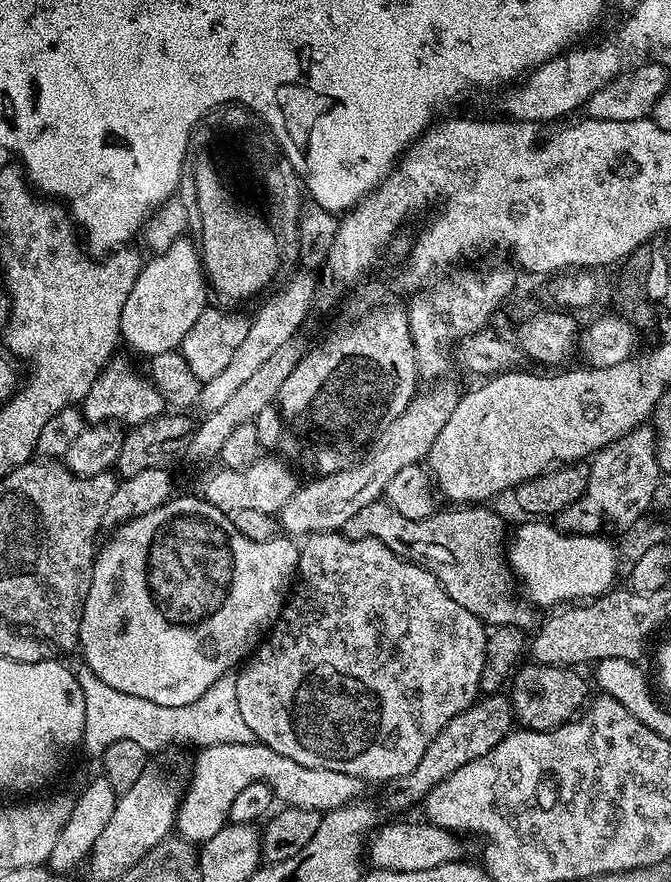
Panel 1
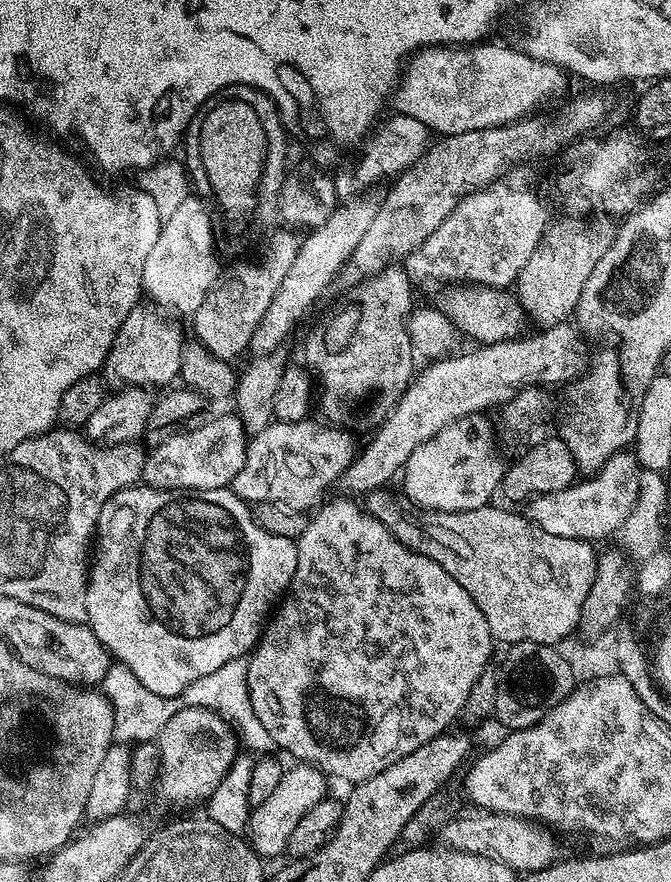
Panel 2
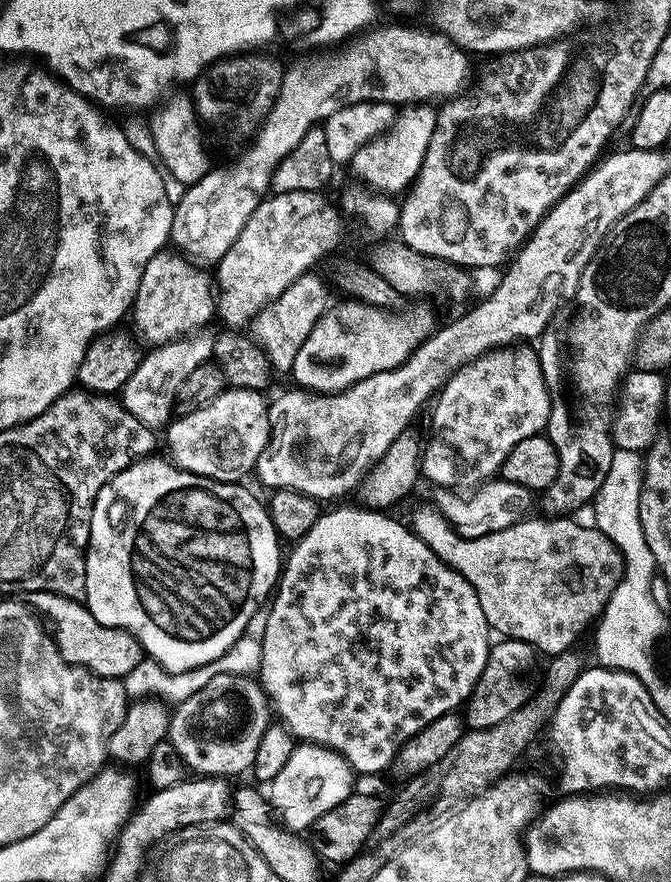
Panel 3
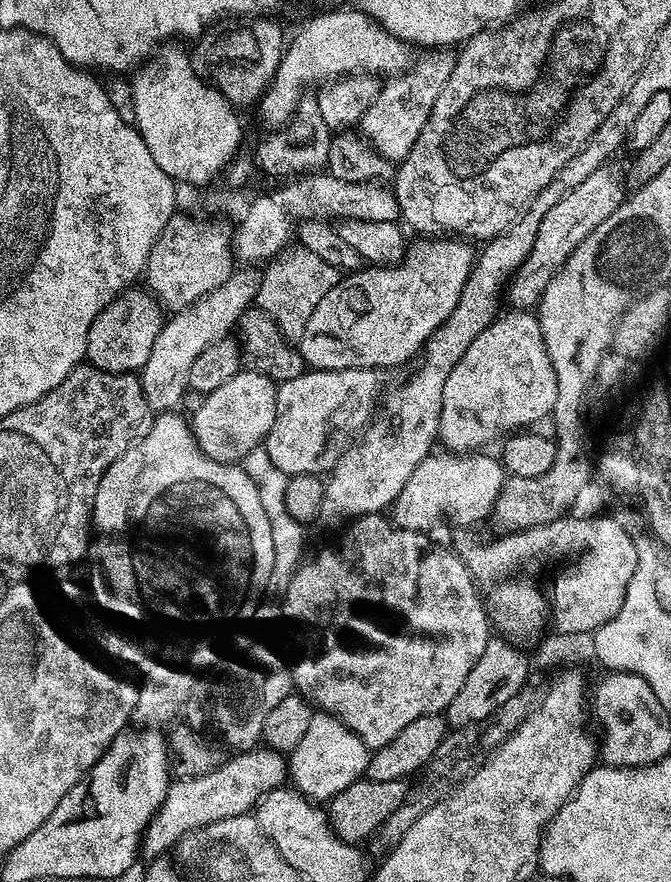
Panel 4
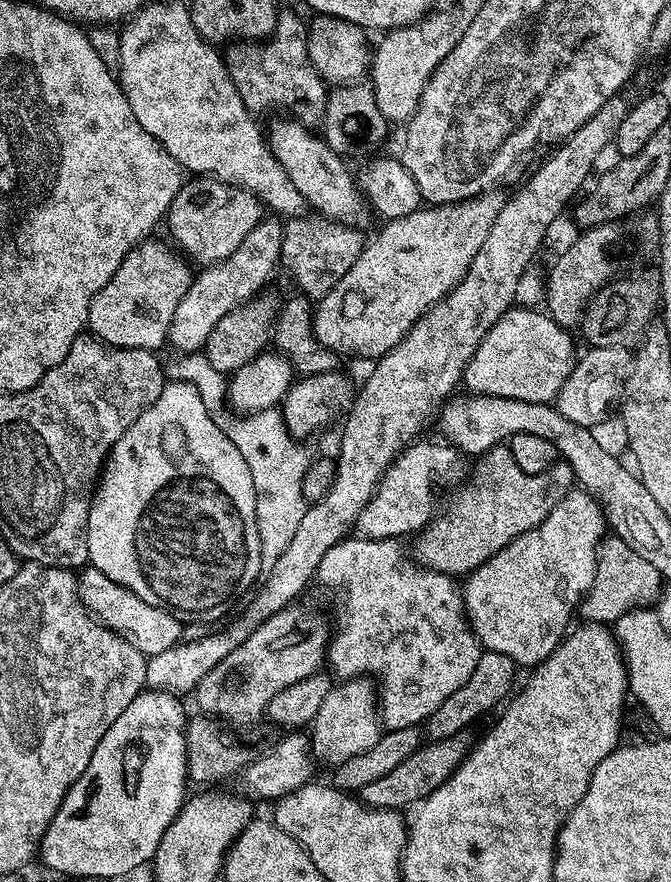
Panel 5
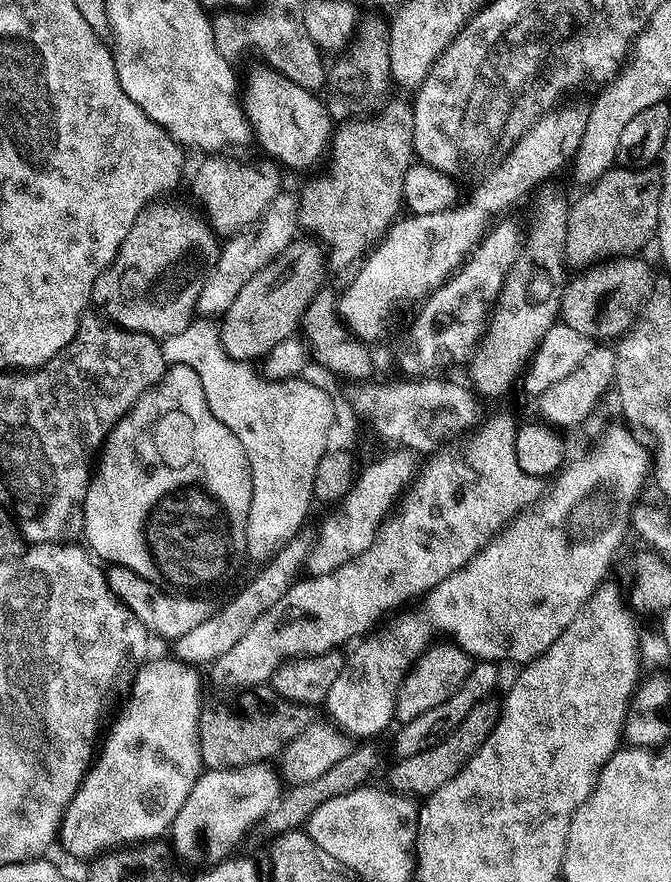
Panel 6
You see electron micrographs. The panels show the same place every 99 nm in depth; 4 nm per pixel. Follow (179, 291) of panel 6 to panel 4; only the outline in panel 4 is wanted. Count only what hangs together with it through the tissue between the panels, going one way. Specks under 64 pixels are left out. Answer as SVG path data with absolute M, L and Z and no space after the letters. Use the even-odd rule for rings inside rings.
M136 287L125 288L115 300L101 310L98 318L94 318L84 351L87 363L93 368L107 372L136 374L141 371L150 356L155 339L163 330L166 316L160 301L151 292L143 287L140 287L141 289Z

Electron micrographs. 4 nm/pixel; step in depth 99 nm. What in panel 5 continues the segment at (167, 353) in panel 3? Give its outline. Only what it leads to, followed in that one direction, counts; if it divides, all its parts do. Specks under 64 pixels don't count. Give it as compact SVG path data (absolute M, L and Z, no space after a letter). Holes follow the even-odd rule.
M274 216L265 217L260 220L258 226L250 230L242 243L229 258L220 260L216 264L203 267L197 275L193 277L193 282L187 290L187 294L183 296L182 302L178 304L177 310L174 312L174 319L171 323L171 328L168 331L168 342L178 349L182 354L194 354L203 349L205 342L208 340L210 331L214 330L214 326L218 324L230 313L231 310L244 304L252 299L263 288L261 288L271 276L274 268L280 262L281 244L283 240L283 223Z

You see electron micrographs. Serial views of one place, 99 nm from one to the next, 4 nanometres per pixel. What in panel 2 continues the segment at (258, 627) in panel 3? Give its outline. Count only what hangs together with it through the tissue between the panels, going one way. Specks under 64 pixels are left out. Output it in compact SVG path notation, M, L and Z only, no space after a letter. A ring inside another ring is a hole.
M247 659L231 660L226 666L218 666L214 674L206 674L195 680L190 686L186 686L179 696L159 696L142 686L142 682L129 670L126 665L113 662L108 668L102 681L102 691L110 706L114 710L114 736L120 742L152 742L159 737L160 732L183 708L211 708L213 712L219 712L229 725L234 729L239 743L244 744L249 753L268 754L276 748L274 738L258 722L258 714L254 714L254 708L248 694L248 662Z

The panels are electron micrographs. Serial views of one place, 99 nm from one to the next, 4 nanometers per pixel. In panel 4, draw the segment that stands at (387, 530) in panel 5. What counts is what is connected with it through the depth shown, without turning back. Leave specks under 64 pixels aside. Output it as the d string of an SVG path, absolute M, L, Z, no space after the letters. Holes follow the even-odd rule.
M433 454L418 462L418 470L414 470L414 474L410 474L410 480L402 486L402 492L398 494L390 509L391 523L397 528L428 534L435 524L440 524L443 520L448 524L457 524L460 528L468 528L483 516L493 515L496 500L506 487L506 473L499 459L495 455L480 456L484 454L443 455Z

